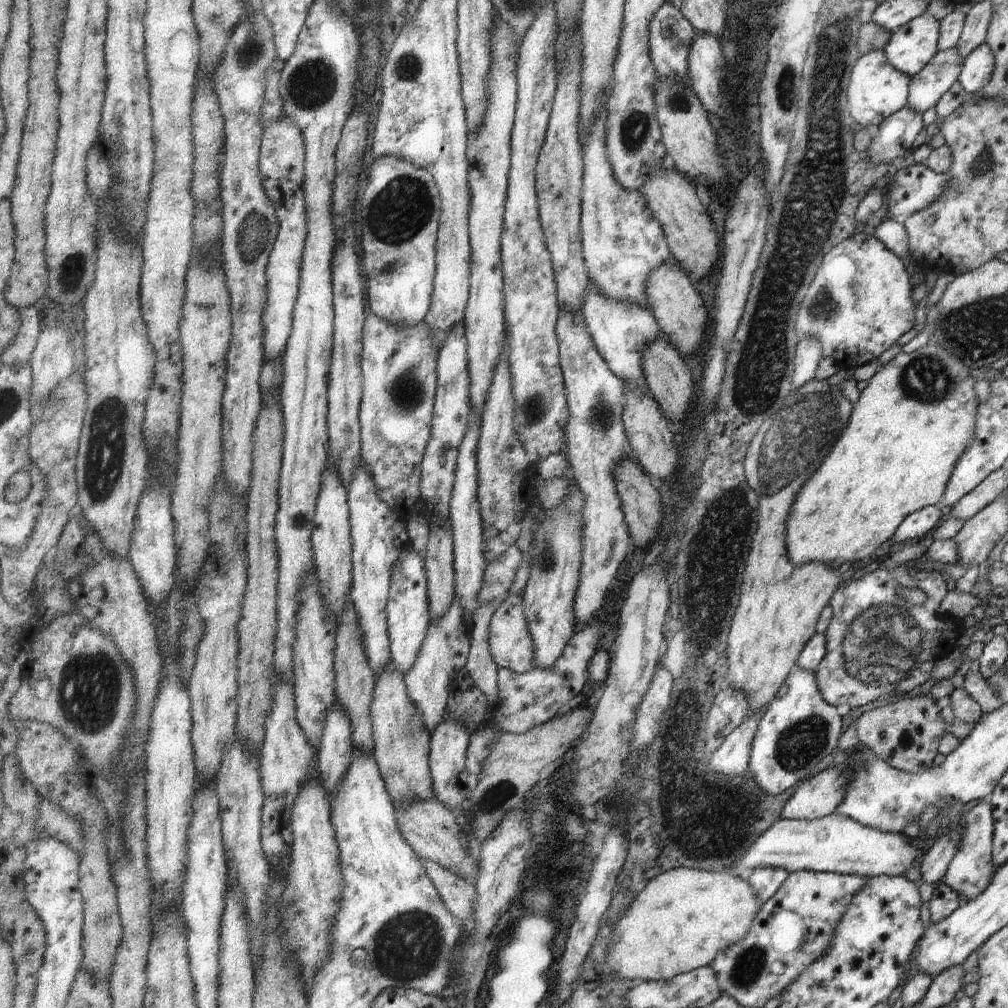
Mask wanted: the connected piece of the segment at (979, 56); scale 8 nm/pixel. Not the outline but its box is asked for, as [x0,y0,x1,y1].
[956,42,993,94]

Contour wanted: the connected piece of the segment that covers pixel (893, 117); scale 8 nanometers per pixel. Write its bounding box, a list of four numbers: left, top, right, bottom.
[866,106,921,164]

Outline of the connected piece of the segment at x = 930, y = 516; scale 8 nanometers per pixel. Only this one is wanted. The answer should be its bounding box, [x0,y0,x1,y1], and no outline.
[891,505,941,543]

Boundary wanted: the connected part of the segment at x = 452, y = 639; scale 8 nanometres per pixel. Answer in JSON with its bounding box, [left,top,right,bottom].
[405,598,474,734]

